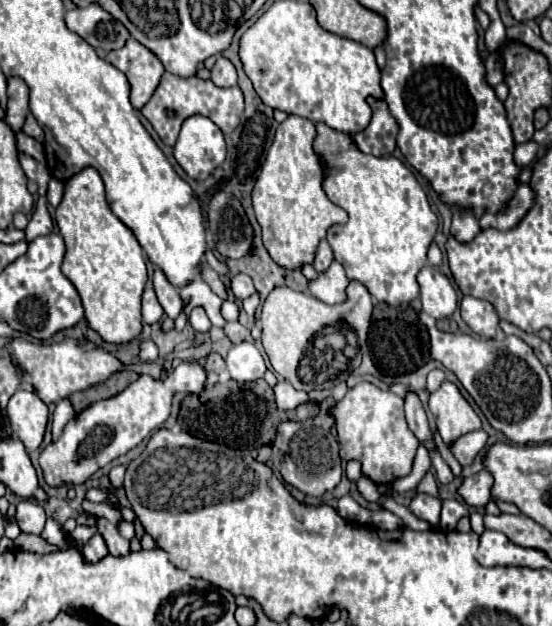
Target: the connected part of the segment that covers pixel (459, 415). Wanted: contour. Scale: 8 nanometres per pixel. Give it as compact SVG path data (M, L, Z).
M443 382L429 394L429 410L435 416L435 424L445 442L453 442L459 434L467 434L481 428L481 420L471 404L463 398L453 382Z

